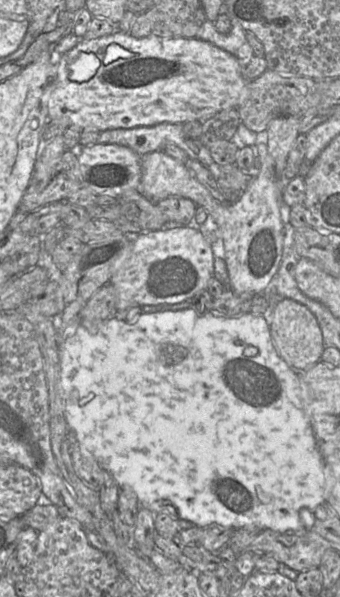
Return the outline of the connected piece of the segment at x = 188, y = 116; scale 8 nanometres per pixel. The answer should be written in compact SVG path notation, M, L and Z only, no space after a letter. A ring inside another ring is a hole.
M115 30L109 35L97 39L80 42L64 53L57 64L56 83L47 100L47 115L51 120L67 120L69 126L76 126L81 130L85 128L96 128L98 131L116 128L135 128L139 126L151 126L159 123L185 123L199 121L203 123L222 110L236 108L246 98L246 86L248 80L242 74L242 66L238 60L225 50L210 42L197 38L163 38L159 36L148 36L134 38L129 33Z

